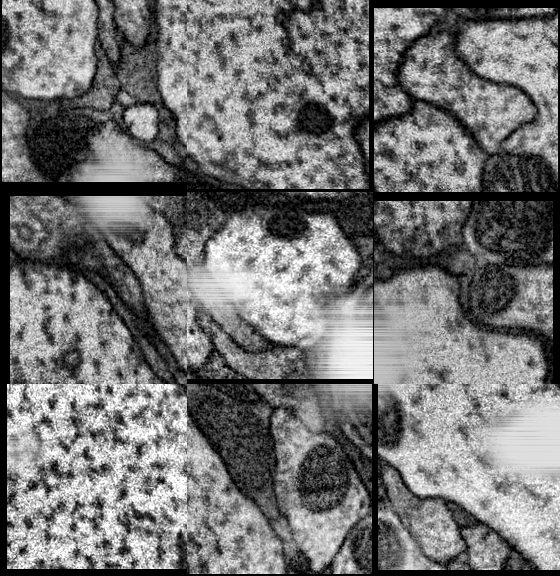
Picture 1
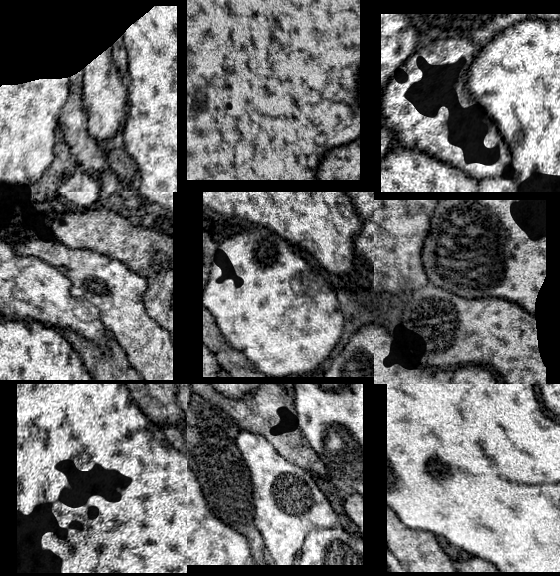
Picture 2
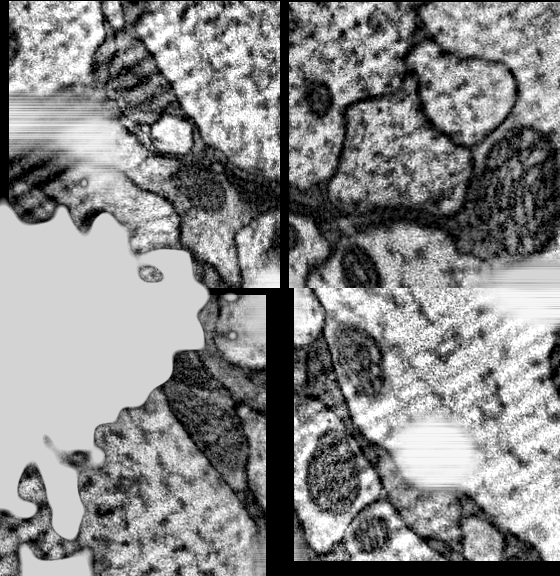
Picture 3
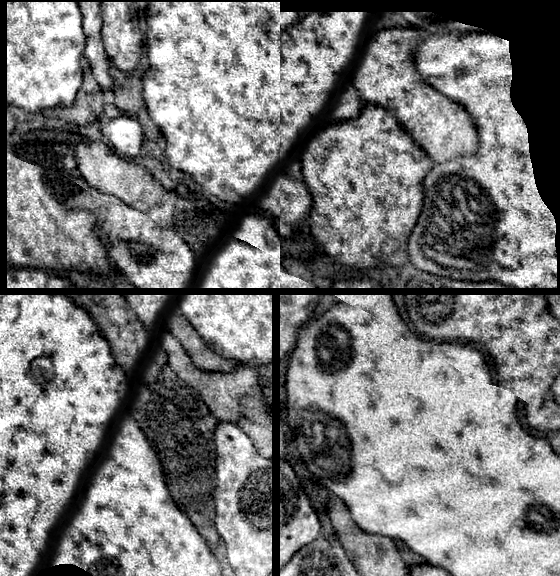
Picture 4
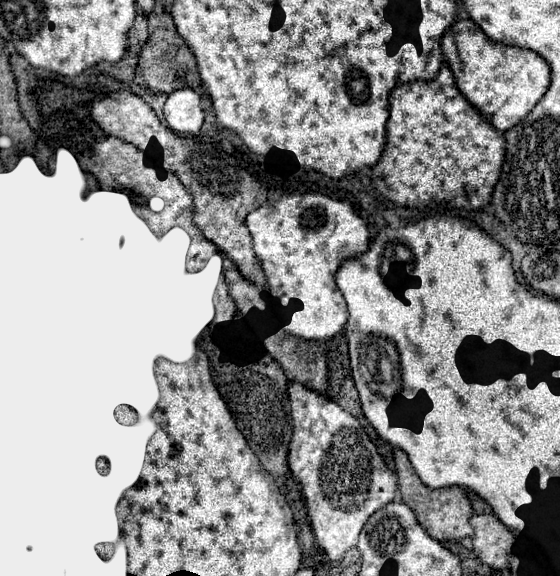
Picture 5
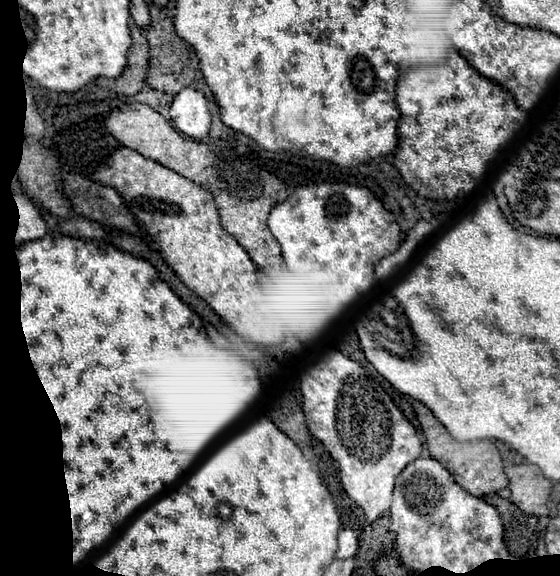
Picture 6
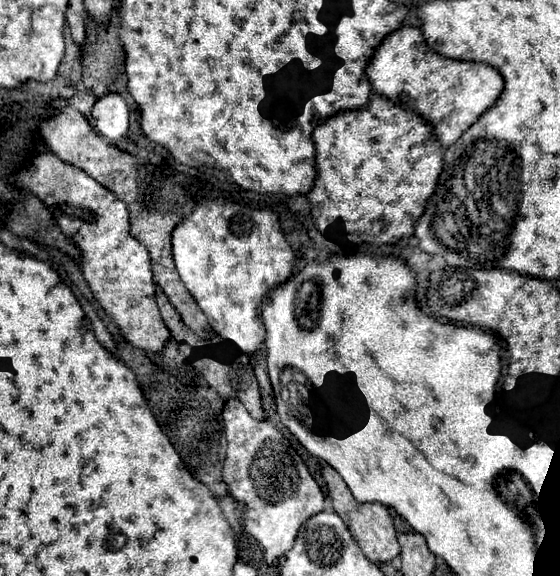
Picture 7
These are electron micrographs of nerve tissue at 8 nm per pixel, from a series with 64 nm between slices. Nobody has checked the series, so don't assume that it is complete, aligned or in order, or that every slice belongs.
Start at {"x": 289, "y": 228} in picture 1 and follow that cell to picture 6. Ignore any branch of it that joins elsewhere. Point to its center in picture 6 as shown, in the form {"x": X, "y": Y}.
{"x": 329, "y": 236}

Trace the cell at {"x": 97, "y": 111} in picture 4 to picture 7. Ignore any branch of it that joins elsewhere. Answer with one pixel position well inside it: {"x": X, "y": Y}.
{"x": 65, "y": 86}

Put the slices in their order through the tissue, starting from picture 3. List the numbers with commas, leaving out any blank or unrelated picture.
3, 5, 6, 7, 1, 4, 2

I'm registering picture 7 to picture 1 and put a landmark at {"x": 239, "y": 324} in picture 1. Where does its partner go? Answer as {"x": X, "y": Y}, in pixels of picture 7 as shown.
{"x": 200, "y": 321}

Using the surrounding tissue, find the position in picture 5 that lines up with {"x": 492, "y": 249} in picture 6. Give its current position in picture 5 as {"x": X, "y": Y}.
{"x": 491, "y": 307}

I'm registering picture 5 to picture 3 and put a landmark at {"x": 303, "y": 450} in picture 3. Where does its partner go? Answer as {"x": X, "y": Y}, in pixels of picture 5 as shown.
{"x": 316, "y": 448}

